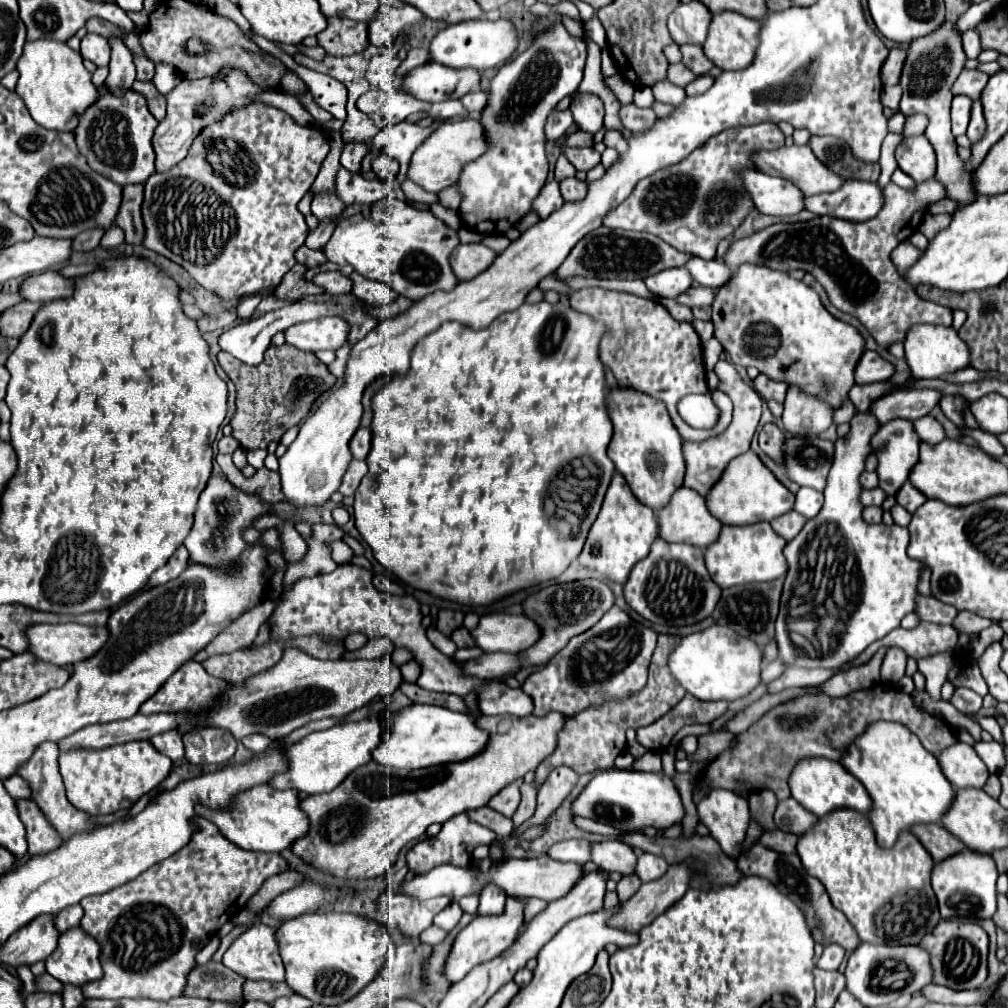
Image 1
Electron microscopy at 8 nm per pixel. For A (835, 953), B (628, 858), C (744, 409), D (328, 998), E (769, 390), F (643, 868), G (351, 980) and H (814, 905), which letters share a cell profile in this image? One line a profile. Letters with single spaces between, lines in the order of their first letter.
A
B
C
D G
E
F
H

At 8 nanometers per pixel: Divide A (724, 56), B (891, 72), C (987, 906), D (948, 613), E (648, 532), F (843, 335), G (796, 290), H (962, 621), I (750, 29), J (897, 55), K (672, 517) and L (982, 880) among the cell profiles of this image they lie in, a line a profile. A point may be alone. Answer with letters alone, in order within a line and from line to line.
A I
B J
C L
D
E
F G
H
K

